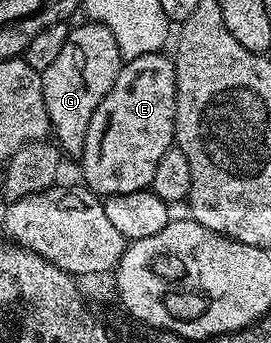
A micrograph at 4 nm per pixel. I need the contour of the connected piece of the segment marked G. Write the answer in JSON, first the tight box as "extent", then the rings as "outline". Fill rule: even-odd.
{"extent":[40,21,122,157],"outline":[[[85,21],[82,27],[74,26],[70,30],[67,41],[63,41],[59,58],[51,64],[51,69],[40,72],[51,135],[66,156],[80,157],[83,153],[91,117],[95,117],[99,101],[103,101],[111,85],[115,85],[122,62],[122,55],[110,29],[101,23]]]}

